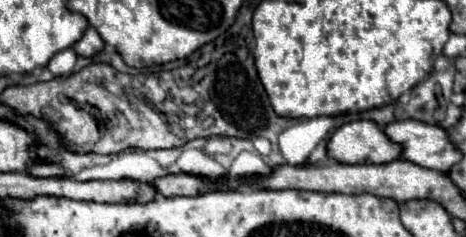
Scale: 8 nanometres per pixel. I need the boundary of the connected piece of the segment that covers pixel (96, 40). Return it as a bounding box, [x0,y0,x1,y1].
[74,27,104,57]

